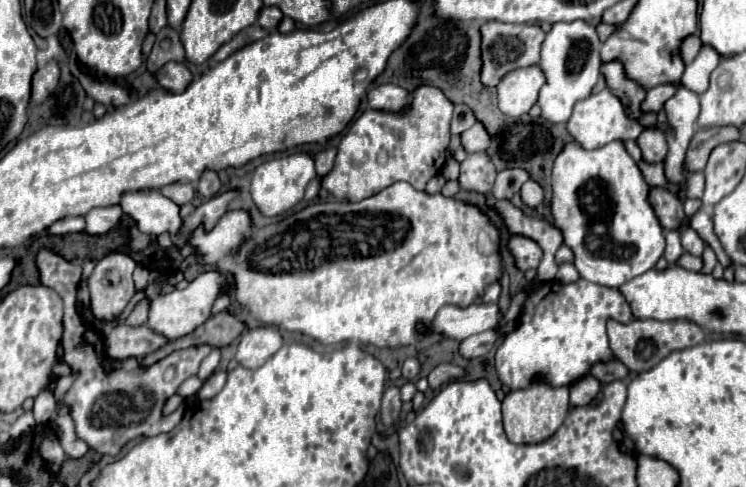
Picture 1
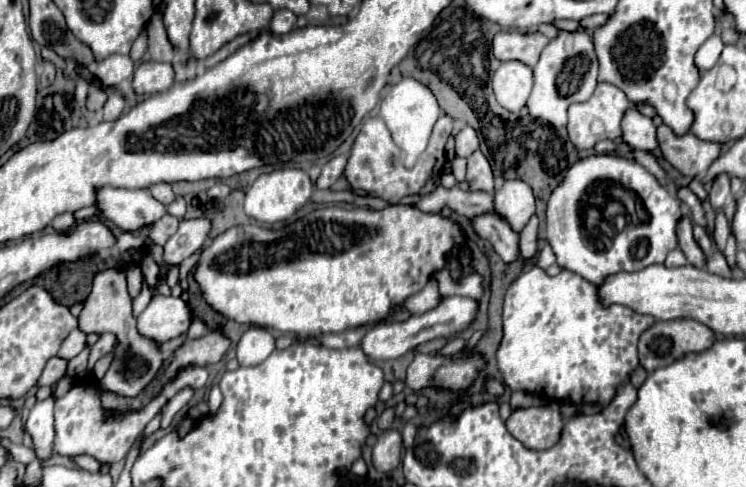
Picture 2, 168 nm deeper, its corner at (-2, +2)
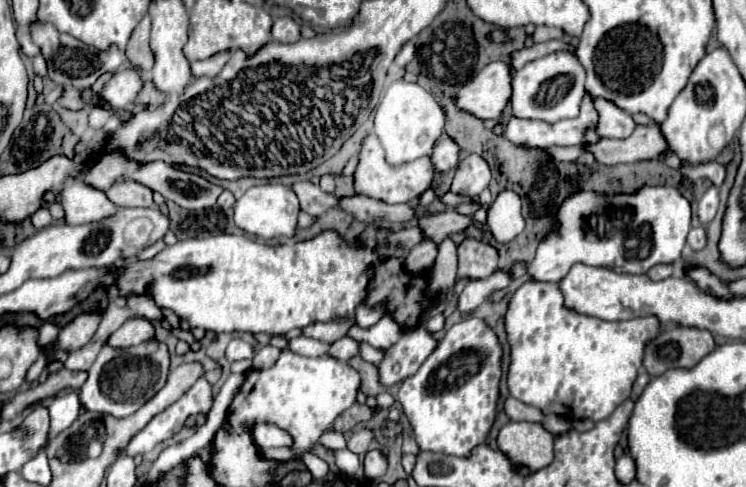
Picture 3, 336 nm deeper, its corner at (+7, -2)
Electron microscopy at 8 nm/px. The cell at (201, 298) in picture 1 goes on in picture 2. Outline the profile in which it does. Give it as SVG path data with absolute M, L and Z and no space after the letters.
M157 294L149 306L137 318L137 330L141 336L167 342L189 330L191 310L181 298Z

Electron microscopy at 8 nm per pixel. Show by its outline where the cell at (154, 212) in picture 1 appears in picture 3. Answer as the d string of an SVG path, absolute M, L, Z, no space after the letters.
M74 180L62 190L60 204L66 210L66 224L88 224L110 218L118 206L108 200L102 190L88 186L86 182Z

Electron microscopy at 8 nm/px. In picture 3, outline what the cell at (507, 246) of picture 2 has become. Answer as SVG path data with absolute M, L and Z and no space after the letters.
M446 210L442 214L422 214L418 216L420 228L424 230L426 238L432 238L434 242L442 242L446 236L454 232L464 232L468 226L472 226L472 216L458 214L454 210Z

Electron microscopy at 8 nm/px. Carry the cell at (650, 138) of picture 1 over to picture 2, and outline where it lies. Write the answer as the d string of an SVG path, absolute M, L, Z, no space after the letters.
M629 108L623 114L621 132L623 132L621 138L625 136L625 142L637 150L655 150L657 148L655 124L649 116L641 114L639 108Z

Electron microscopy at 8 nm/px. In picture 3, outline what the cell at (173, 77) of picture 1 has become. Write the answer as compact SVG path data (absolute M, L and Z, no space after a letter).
M136 68L120 70L112 76L112 80L102 90L104 104L114 110L122 110L128 104L136 102L136 96L142 90L142 86L144 86L144 80Z

